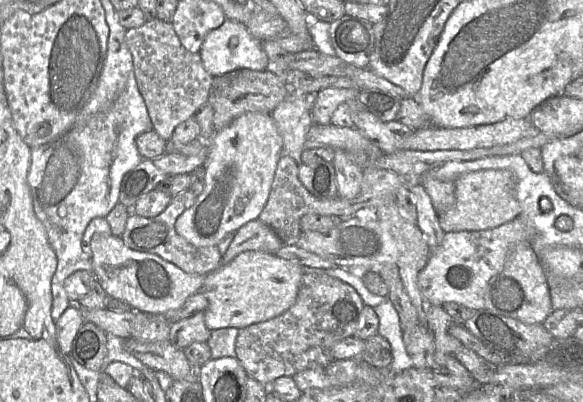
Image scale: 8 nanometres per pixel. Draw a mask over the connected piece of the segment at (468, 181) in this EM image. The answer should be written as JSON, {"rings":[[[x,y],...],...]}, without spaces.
{"rings":[[[508,169],[465,173],[454,181],[454,188],[454,205],[438,215],[440,226],[446,233],[492,229],[519,217],[521,206],[516,198],[515,177]]]}

